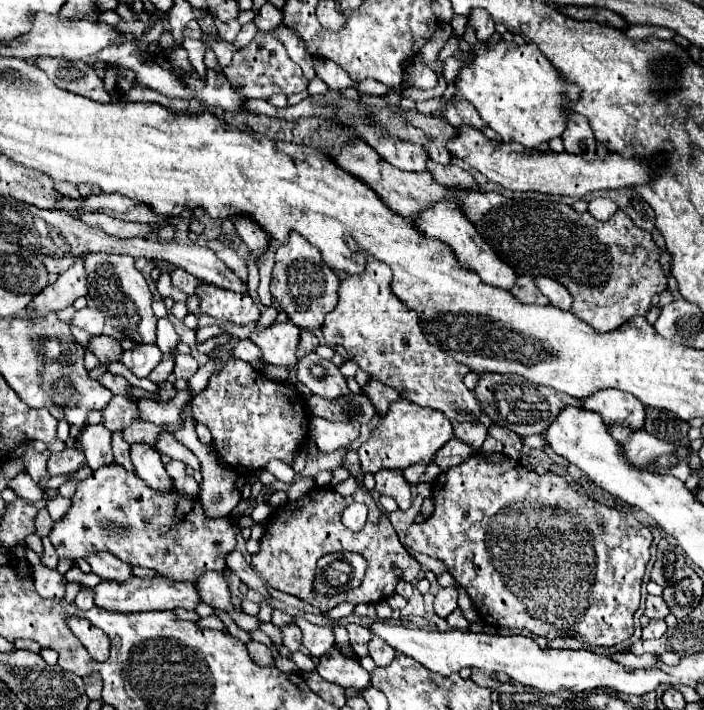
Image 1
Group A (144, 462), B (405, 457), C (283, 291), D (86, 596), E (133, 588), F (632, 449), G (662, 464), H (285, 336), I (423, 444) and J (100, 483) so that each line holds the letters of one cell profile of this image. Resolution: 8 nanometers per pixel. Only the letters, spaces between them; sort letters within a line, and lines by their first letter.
A
B I
C
D
E
F G
H
J

